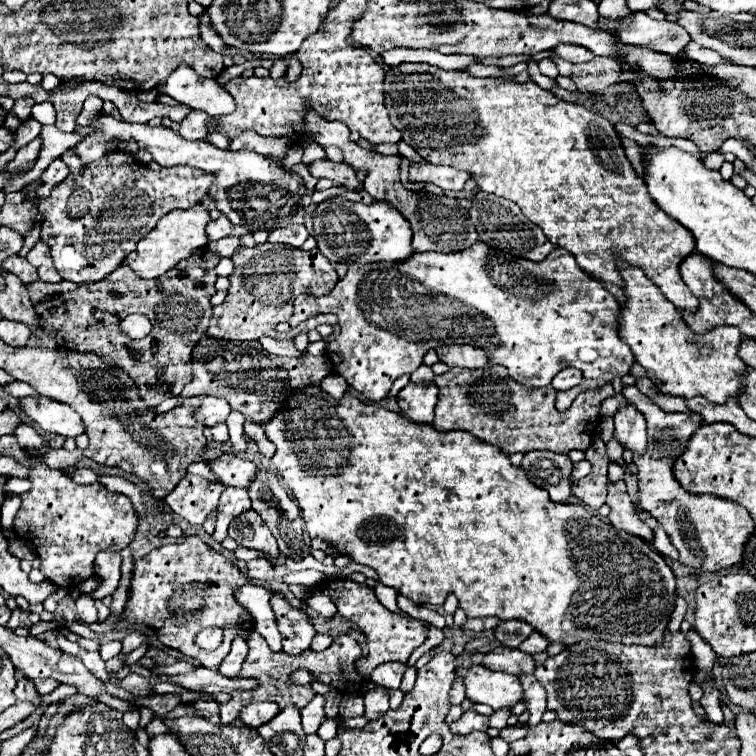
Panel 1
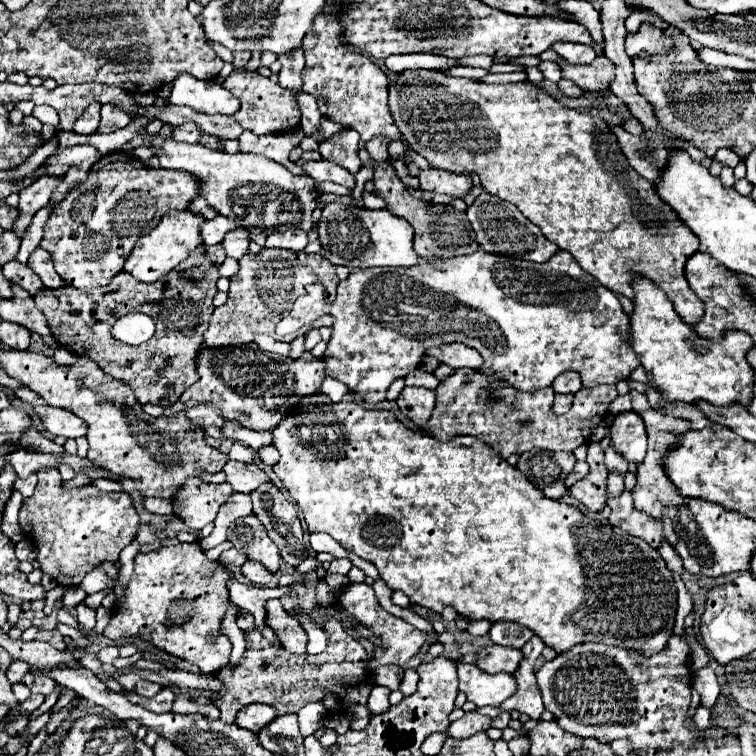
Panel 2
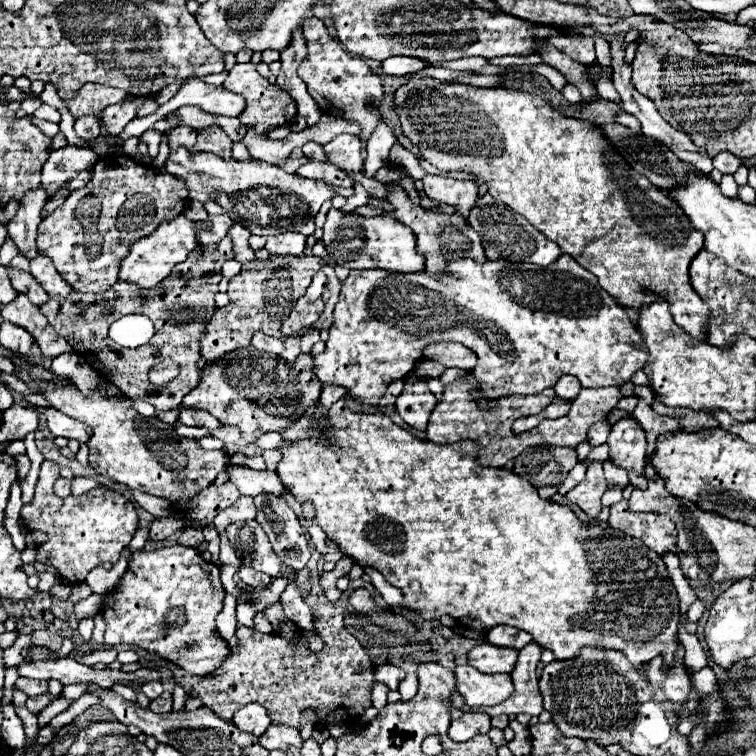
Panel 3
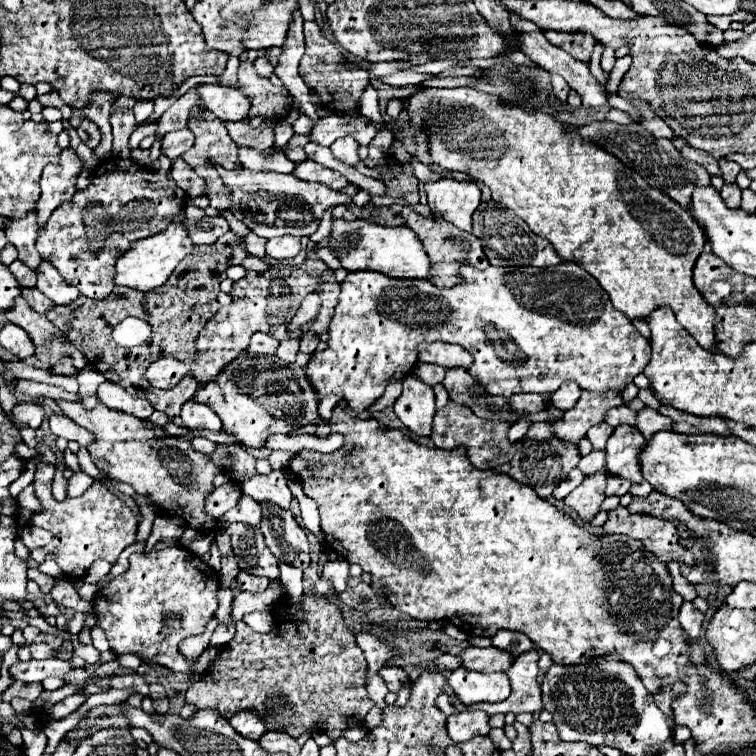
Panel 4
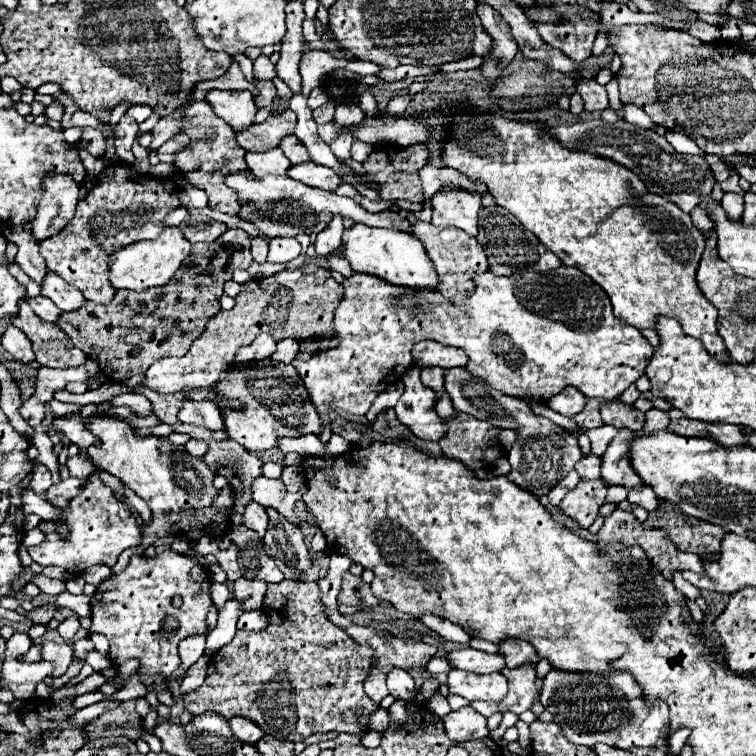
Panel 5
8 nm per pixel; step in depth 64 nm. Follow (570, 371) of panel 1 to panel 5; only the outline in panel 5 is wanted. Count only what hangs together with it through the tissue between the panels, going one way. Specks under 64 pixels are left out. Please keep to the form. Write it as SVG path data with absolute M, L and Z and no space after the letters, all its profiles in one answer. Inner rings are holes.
M564 388L560 394L552 396L546 402L554 412L564 414L564 416L576 416L582 412L584 404L586 404L586 396L580 394L576 388Z

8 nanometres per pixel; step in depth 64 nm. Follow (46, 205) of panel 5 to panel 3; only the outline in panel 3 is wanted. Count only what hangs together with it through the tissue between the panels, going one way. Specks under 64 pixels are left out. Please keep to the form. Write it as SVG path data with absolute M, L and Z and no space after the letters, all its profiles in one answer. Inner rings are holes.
M67 145L61 149L52 151L48 162L42 168L42 188L48 194L48 200L56 196L58 190L66 188L66 184L86 168L92 168L96 164L98 156L92 148L76 148Z

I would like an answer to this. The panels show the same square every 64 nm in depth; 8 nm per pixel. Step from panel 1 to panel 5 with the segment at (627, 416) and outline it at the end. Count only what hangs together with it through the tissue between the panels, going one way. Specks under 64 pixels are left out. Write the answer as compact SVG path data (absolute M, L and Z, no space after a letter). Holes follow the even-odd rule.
M620 430L618 436L610 442L606 454L602 456L602 474L606 486L624 486L628 490L642 490L640 476L628 462L628 448L632 442L630 430Z

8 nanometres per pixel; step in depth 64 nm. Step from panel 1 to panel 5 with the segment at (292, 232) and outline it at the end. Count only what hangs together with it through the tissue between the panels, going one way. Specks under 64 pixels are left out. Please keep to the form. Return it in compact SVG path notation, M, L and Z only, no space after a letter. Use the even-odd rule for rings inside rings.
M272 238L268 262L290 262L298 258L302 252L300 242L296 238Z

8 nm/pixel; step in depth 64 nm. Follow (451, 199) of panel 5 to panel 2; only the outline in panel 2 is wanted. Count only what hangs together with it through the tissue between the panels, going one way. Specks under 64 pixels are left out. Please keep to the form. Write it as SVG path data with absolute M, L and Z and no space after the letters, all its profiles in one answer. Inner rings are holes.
M436 168L422 170L418 180L422 184L422 190L448 194L452 198L462 198L462 200L472 190L470 176L462 176L462 174L454 174L454 172L446 172L446 170L436 170Z

